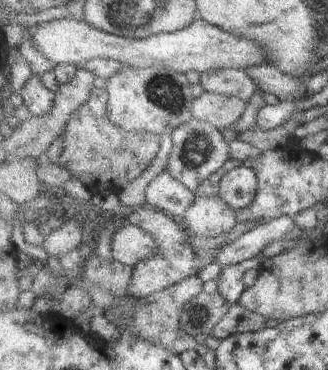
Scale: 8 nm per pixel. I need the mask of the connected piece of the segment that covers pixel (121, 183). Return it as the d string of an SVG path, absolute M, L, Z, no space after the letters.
M97 89L87 103L78 107L66 126L61 162L94 194L119 194L126 185L138 179L154 163L160 151L160 139L152 133L130 133L112 124L106 115L109 93Z

